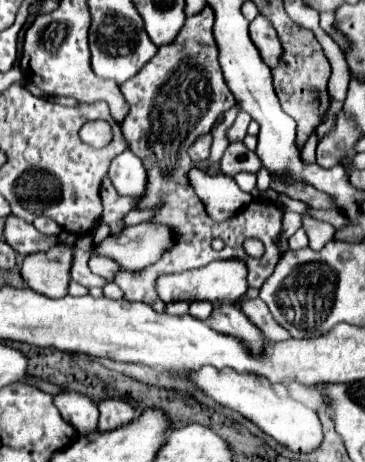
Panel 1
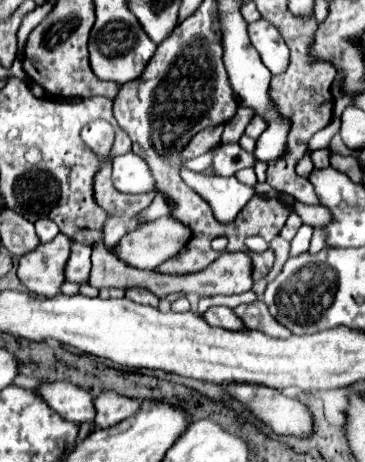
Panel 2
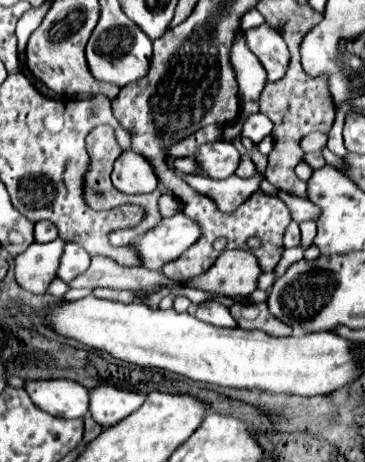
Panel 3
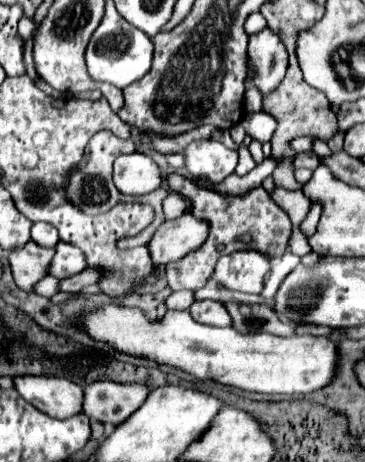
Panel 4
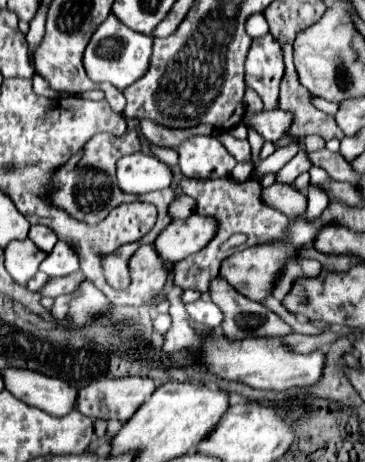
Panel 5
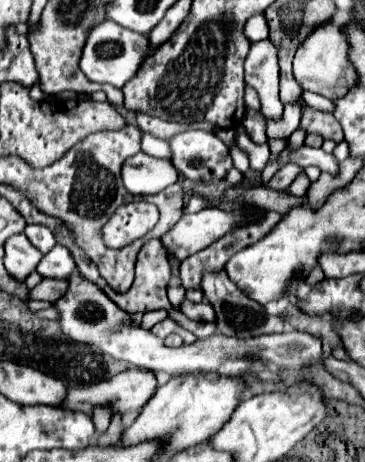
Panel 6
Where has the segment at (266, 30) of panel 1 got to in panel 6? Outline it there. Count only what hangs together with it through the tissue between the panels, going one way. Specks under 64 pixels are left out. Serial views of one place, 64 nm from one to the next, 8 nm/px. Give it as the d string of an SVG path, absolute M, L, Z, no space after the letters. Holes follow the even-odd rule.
M270 40L254 42L246 62L244 62L244 80L248 86L252 86L262 102L260 112L266 118L278 118L284 110L280 98L278 98L278 78L280 78L280 66L278 66L278 52L276 46Z

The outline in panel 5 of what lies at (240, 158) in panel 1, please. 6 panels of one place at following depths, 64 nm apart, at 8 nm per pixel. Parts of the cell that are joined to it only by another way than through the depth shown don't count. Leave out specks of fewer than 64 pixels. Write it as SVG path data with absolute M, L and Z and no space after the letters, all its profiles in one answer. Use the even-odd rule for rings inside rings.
M192 136L178 148L180 170L194 180L228 178L236 158L214 136Z

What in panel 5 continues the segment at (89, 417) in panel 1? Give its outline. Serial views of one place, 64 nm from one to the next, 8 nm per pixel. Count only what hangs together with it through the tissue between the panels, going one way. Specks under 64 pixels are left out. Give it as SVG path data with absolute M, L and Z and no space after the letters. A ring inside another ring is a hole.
M30 370L2 372L6 390L28 406L36 406L50 416L66 416L76 410L78 390L60 378L50 378Z

